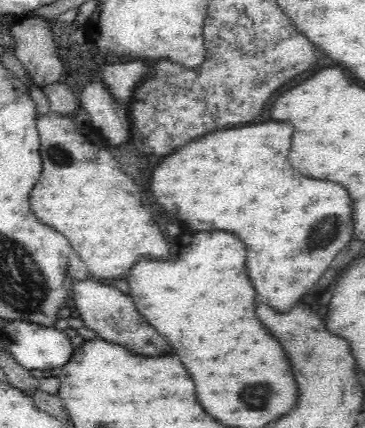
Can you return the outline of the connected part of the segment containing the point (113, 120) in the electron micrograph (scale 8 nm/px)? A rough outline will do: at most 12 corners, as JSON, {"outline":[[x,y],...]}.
{"outline":[[92,79],[79,95],[93,125],[112,145],[129,139],[122,108]]}

